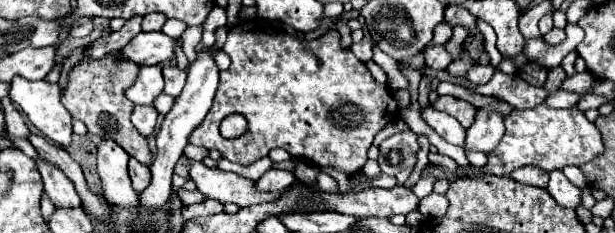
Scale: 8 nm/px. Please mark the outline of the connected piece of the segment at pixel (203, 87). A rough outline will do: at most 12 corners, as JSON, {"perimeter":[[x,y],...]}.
{"perimeter":[[213,51],[197,53],[157,133],[145,207],[163,205],[171,175],[217,91]]}

